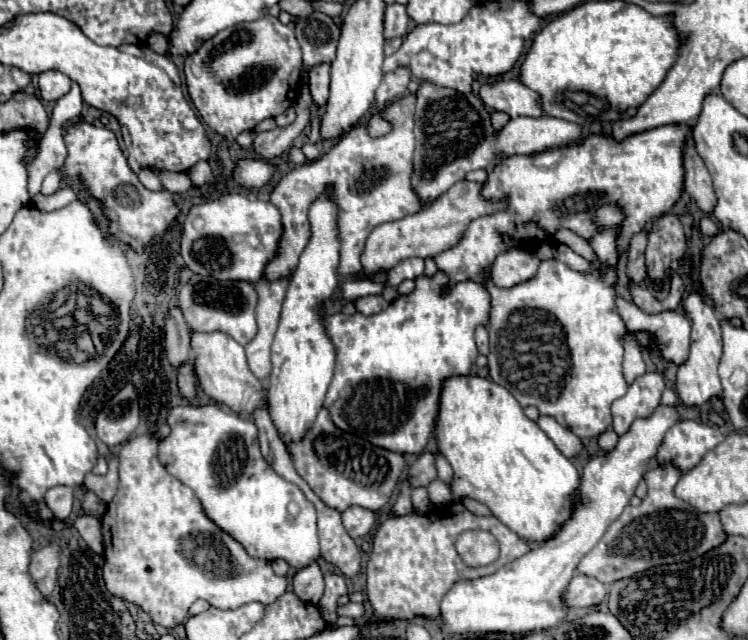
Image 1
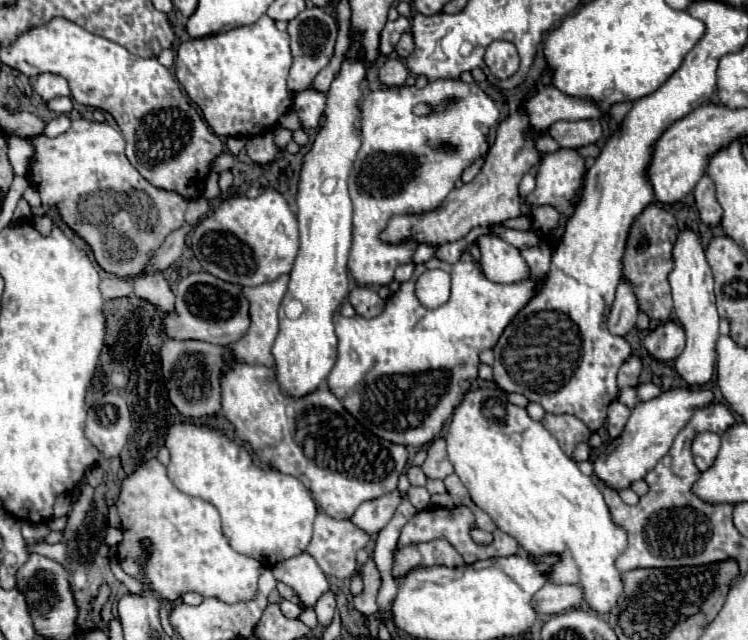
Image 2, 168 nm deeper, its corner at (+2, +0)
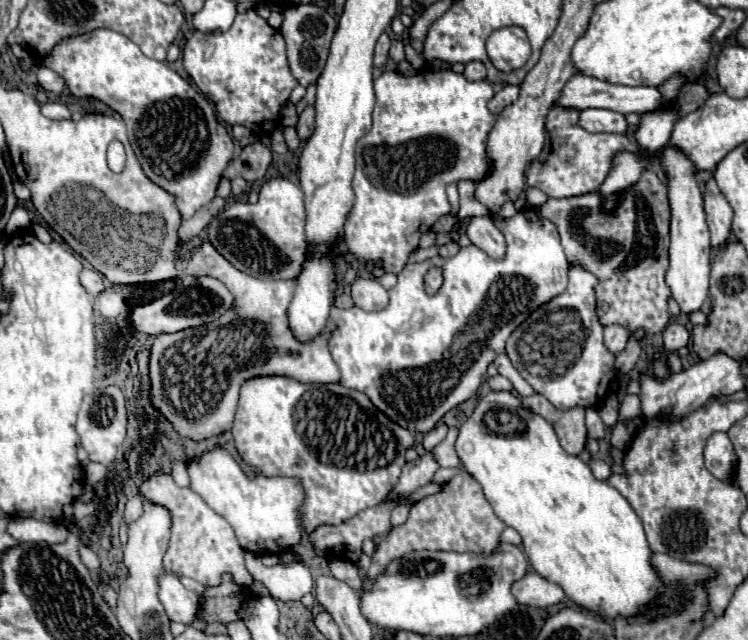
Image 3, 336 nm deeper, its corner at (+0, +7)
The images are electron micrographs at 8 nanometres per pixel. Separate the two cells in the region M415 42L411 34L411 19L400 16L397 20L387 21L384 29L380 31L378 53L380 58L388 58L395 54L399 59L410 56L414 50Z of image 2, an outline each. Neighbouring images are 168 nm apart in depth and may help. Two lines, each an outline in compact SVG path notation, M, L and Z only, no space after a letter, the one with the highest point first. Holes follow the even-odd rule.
M400 16L397 20L387 21L384 29L380 31L380 40L378 53L380 58L388 58L395 51L396 44L400 41L400 37L404 32L411 31L411 19L405 16Z
M411 31L404 32L404 34L402 34L400 37L400 41L398 41L398 44L396 44L394 54L397 56L397 58L404 60L410 56L414 50L414 47L415 42Z

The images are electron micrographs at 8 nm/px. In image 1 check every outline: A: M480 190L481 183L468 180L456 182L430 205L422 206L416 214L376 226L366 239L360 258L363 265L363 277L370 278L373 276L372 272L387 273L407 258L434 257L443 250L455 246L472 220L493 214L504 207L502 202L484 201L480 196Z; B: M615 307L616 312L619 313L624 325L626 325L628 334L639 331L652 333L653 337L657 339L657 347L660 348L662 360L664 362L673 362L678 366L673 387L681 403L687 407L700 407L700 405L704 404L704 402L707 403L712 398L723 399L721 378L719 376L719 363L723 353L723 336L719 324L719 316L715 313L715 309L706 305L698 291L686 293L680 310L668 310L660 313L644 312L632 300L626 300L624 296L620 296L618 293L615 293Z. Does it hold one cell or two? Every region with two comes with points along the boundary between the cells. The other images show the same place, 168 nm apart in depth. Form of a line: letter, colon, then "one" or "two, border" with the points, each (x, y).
A: one
B: two, border (681, 308), (692, 323), (689, 352), (687, 358), (678, 367)

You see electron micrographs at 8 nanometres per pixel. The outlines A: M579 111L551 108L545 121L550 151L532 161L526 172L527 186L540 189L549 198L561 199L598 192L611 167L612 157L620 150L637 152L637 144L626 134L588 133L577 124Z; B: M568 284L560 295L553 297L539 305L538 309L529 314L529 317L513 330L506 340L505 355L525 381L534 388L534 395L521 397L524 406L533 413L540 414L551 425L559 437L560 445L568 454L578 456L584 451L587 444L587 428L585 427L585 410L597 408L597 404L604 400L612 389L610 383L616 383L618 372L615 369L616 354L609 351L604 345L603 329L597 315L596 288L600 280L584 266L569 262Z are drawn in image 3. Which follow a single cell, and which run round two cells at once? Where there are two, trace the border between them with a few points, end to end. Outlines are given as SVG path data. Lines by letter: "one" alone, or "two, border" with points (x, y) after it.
A: one
B: two, border (535, 393), (545, 396), (558, 408), (580, 406), (584, 410)

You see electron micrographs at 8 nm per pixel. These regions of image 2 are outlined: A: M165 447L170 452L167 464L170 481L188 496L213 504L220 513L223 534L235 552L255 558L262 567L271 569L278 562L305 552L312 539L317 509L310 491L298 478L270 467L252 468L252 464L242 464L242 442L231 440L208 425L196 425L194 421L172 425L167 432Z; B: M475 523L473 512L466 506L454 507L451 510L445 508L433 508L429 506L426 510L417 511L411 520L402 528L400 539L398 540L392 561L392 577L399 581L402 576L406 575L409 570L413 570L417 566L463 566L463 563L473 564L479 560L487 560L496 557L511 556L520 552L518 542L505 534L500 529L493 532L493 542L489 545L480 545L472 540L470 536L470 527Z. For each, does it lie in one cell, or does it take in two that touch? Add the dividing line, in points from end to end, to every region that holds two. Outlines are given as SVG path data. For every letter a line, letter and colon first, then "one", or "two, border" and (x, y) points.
A: one
B: two, border (397, 547), (409, 543), (428, 541), (433, 538), (444, 538), (460, 554), (464, 562)

